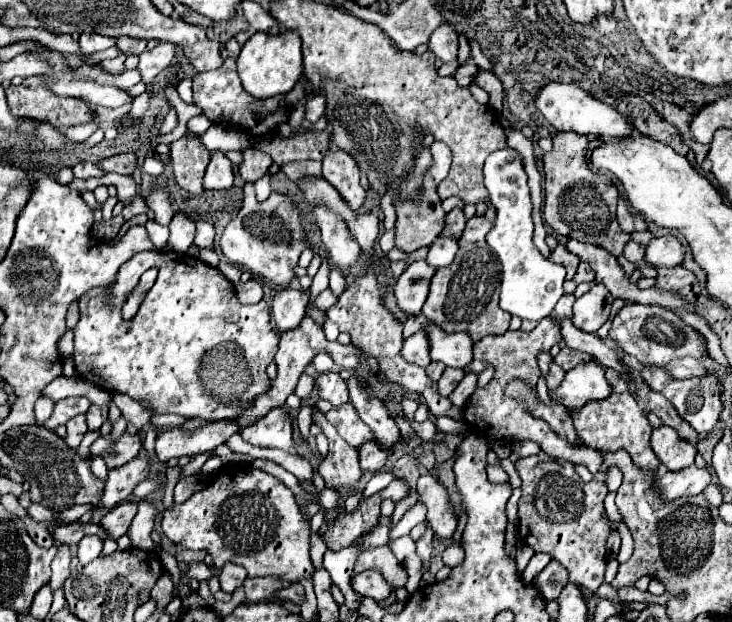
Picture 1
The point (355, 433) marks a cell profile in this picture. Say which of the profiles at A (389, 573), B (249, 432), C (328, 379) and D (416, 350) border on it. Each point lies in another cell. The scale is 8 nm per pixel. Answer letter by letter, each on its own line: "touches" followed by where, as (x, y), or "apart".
A: apart
B: apart
C: touches (341, 404)
D: apart

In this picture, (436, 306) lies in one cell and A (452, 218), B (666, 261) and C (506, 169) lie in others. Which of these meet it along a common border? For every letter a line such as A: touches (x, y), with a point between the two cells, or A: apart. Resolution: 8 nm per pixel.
A: touches (463, 229)
B: apart
C: touches (501, 272)

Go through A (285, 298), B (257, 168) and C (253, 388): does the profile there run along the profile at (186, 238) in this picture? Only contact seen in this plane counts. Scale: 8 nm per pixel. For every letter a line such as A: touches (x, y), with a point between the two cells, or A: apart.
A: apart
B: apart
C: touches (179, 251)

